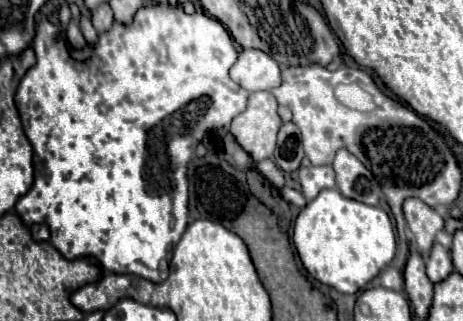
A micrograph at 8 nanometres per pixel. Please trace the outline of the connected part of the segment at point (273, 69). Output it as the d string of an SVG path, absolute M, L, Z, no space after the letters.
M244 49L230 69L230 77L246 91L270 91L280 85L278 63L258 49Z

